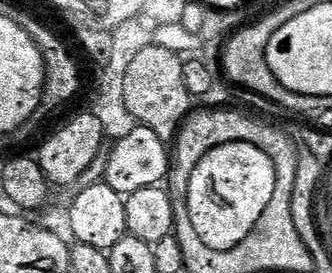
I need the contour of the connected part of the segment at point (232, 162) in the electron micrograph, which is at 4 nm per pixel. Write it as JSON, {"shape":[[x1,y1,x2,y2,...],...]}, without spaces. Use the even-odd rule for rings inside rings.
{"shape":[[227,143,210,151,210,157,202,162,204,179,224,179,224,245,214,245,214,249,234,249,234,245,250,237,262,213,266,213,270,197,274,197,274,165,270,157,266,157,266,153,262,153,262,149,258,149,253,143]]}

